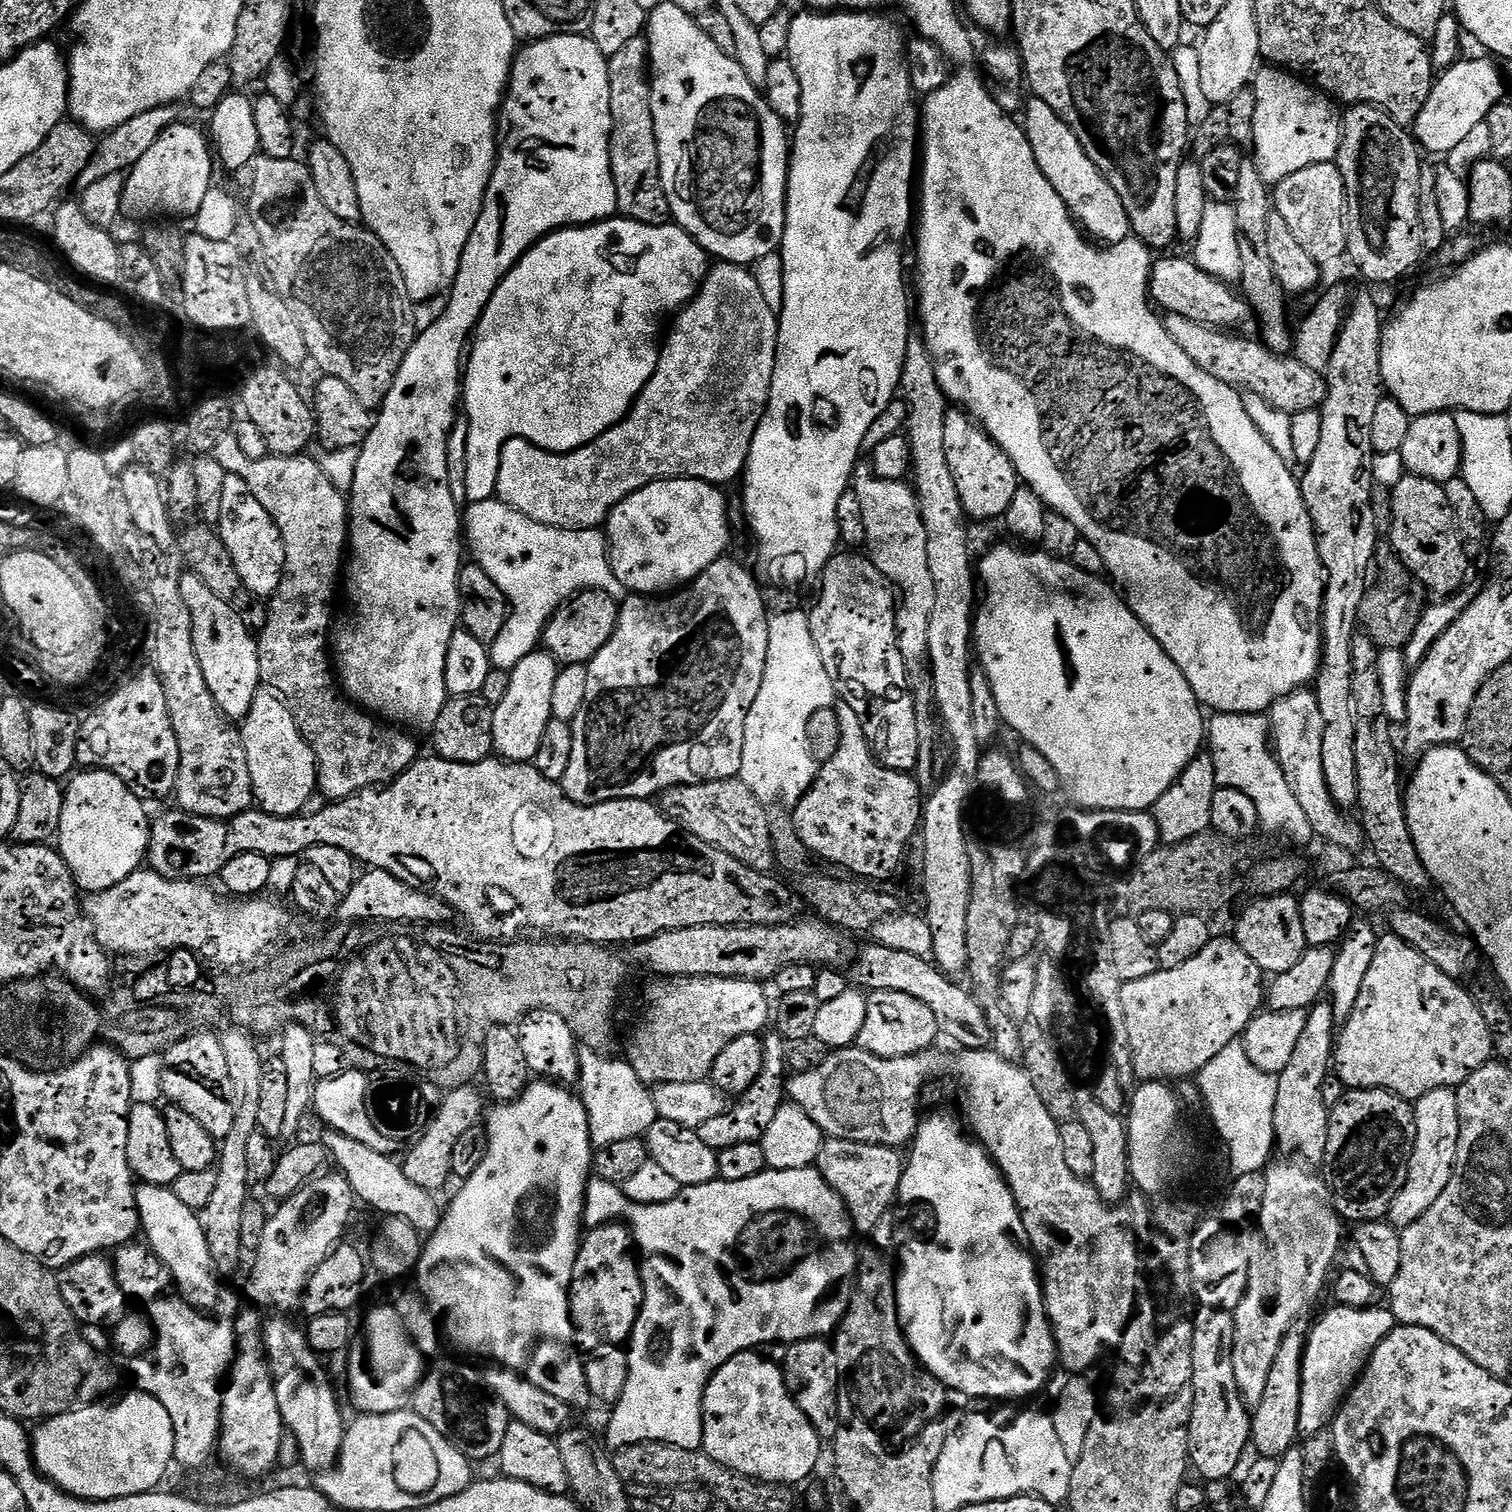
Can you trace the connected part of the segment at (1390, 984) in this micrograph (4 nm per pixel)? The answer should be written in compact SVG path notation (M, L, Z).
M1391 934L1380 936L1378 954L1362 982L1362 994L1354 1014L1339 1029L1334 1049L1334 1073L1345 1089L1385 1088L1404 1100L1421 1100L1430 1090L1460 1087L1489 1060L1493 1059L1490 1030L1486 1030L1486 1018L1478 1010L1471 991L1463 983L1438 970L1430 958L1426 958L1414 946L1402 942Z

